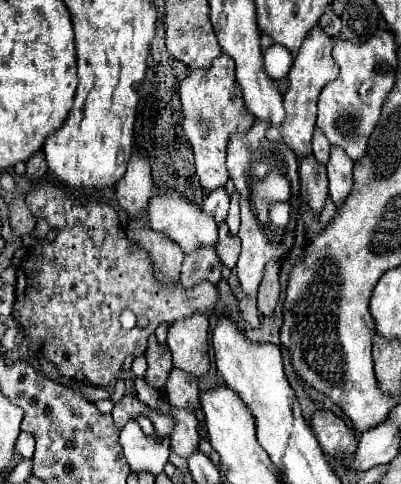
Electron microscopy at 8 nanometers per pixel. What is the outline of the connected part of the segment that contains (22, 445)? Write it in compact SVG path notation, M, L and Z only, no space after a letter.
M20 433L18 441L16 441L16 451L24 459L32 459L32 455L34 455L34 437L28 435L28 433Z

